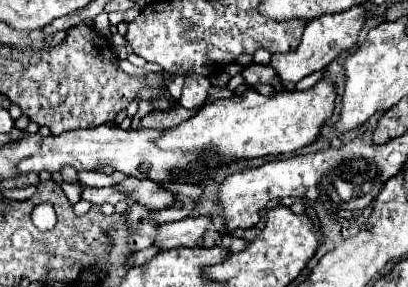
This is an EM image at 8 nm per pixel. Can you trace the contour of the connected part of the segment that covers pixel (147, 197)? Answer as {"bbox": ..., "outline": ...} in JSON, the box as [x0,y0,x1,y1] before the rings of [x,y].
{"bbox":[113,177,175,209],"outline":[[[127,177],[121,183],[115,183],[113,187],[121,189],[129,199],[133,199],[139,205],[145,205],[147,209],[165,209],[165,207],[169,207],[175,201],[169,191],[161,189],[151,179]]]}

